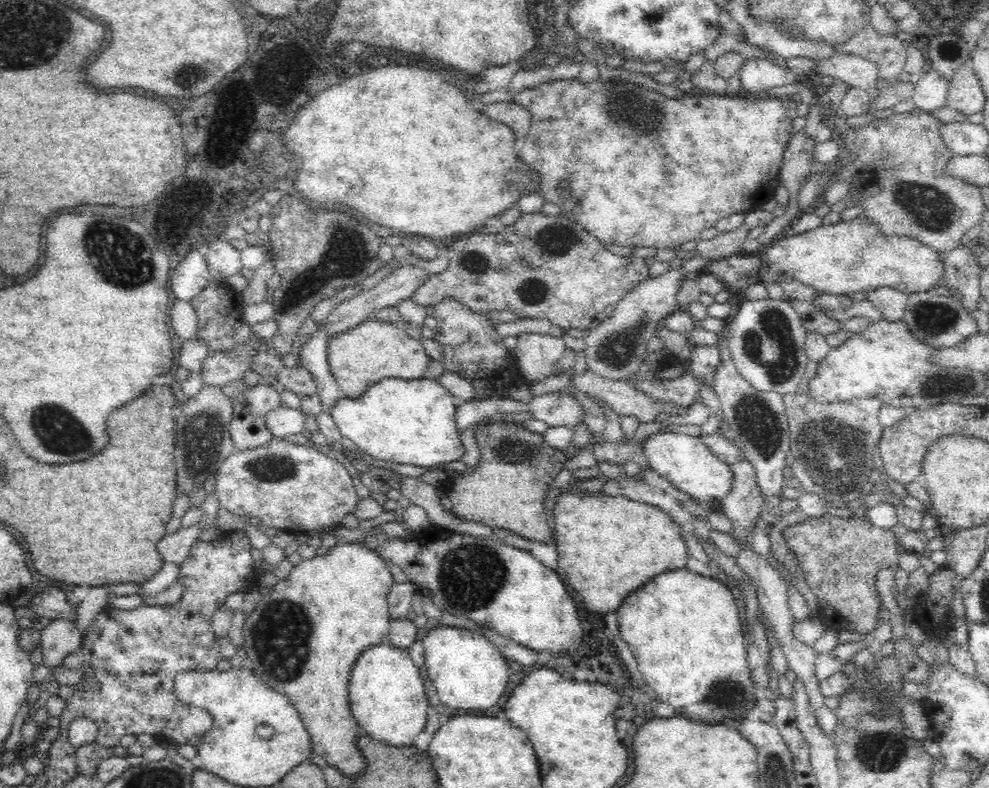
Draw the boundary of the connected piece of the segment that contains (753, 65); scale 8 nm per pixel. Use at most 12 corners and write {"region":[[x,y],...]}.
{"region":[[766,57],[745,59],[739,75],[743,96],[798,80],[790,67]]}

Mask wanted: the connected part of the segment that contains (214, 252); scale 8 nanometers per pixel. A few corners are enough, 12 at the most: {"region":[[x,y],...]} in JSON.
{"region":[[212,242],[205,258],[220,280],[240,273],[241,251],[228,242]]}

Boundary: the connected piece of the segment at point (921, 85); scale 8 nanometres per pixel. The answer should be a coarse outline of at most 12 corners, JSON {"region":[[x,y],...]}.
{"region":[[927,68],[915,84],[916,109],[947,106],[949,81]]}

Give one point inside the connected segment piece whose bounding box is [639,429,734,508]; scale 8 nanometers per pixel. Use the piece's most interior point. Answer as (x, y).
(685, 461)

